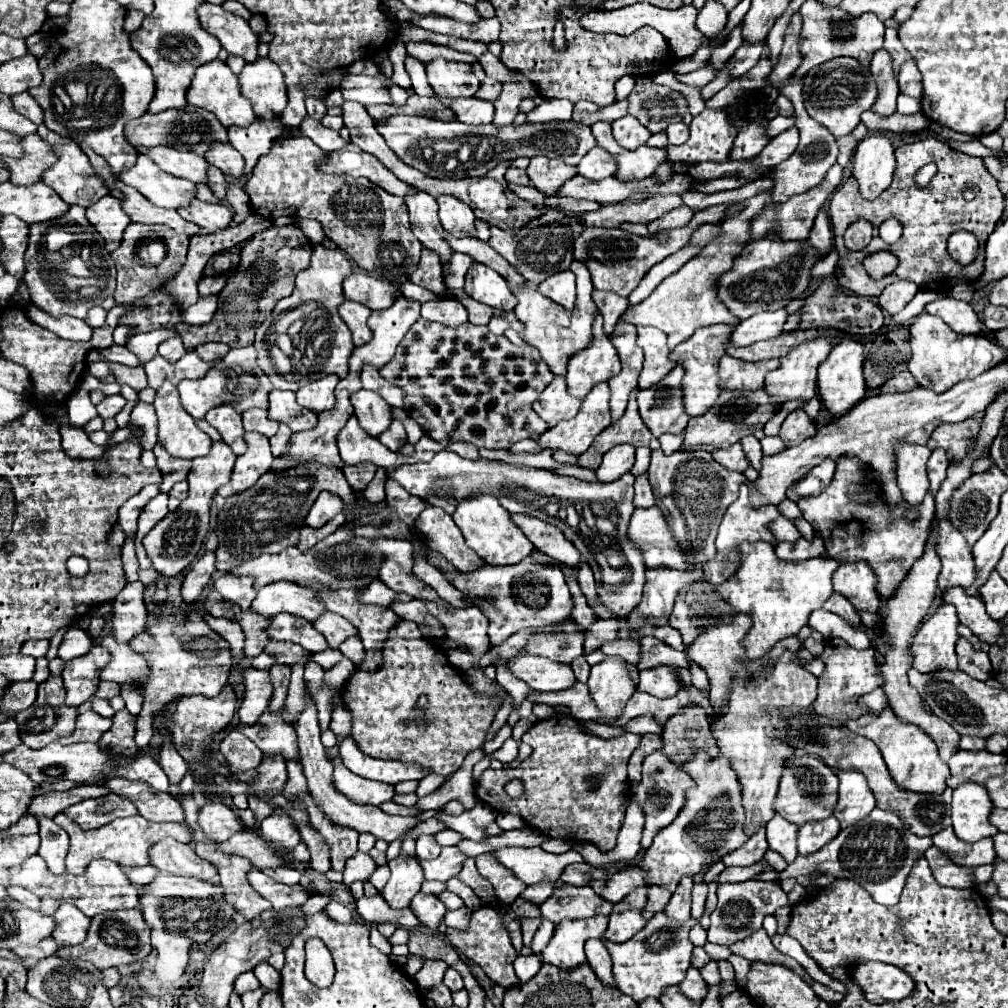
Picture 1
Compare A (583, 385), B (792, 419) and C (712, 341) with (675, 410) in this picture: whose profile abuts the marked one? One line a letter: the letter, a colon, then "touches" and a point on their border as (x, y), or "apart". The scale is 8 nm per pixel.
A: apart
B: apart
C: touches (682, 391)

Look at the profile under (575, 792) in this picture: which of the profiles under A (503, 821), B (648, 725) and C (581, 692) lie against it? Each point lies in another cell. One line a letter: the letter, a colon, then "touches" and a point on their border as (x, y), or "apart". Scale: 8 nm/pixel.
A: touches (515, 815)
B: touches (634, 733)
C: touches (574, 717)

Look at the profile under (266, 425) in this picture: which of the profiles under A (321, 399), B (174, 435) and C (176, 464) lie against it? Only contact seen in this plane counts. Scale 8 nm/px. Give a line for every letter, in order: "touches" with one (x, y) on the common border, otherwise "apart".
A: apart
B: apart
C: apart

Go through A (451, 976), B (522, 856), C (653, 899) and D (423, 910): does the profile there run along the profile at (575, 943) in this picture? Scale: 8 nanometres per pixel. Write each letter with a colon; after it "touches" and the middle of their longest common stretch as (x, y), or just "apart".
A: apart
B: apart
C: apart
D: apart

